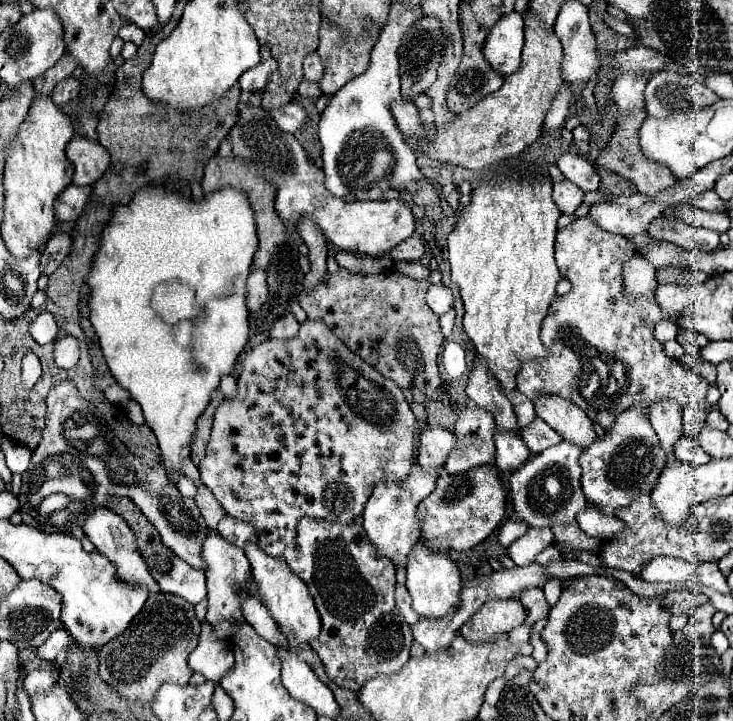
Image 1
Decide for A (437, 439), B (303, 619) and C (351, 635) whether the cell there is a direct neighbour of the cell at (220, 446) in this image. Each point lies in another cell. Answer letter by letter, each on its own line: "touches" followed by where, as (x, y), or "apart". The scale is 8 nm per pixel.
A: touches (418, 444)
B: touches (267, 553)
C: touches (315, 518)

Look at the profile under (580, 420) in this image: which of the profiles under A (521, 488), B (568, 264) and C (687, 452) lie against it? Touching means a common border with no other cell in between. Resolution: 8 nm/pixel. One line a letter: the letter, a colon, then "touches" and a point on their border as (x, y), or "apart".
A: touches (573, 443)
B: touches (568, 401)
C: apart

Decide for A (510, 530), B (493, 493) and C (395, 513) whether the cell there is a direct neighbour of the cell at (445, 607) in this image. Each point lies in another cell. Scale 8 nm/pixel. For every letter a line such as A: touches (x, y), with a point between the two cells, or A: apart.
A: apart
B: touches (431, 549)
C: touches (409, 553)

